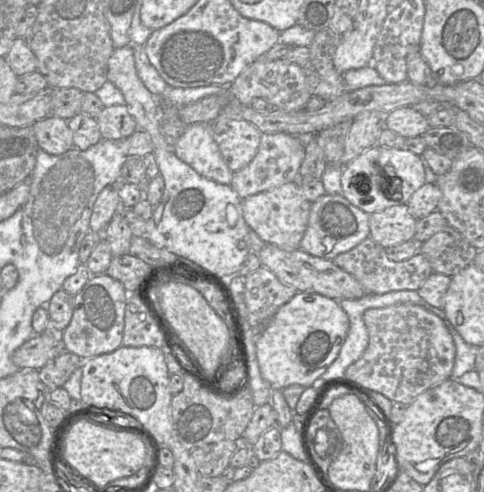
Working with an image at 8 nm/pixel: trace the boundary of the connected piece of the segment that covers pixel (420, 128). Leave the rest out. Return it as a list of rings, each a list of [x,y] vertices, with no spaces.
[[[410,106],[397,108],[386,114],[384,126],[405,138],[422,136],[430,128],[427,117]]]

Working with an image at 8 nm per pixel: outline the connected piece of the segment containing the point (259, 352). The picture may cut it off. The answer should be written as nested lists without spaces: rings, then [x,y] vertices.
[[[297,292],[282,305],[256,339],[256,356],[263,379],[273,390],[283,390],[290,385],[305,388],[317,385],[319,378],[338,357],[349,330],[349,318],[339,302],[311,292]]]

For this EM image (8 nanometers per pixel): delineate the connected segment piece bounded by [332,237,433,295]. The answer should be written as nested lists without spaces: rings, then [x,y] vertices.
[[[370,237],[350,251],[337,255],[332,261],[359,282],[365,295],[385,294],[400,290],[417,291],[433,273],[429,261],[421,253],[416,253],[408,260],[394,262],[387,257],[386,249]]]

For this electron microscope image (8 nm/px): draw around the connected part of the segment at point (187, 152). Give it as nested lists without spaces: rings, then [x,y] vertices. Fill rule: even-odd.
[[[213,123],[189,125],[174,147],[176,156],[201,176],[230,185],[233,173],[213,137]]]

